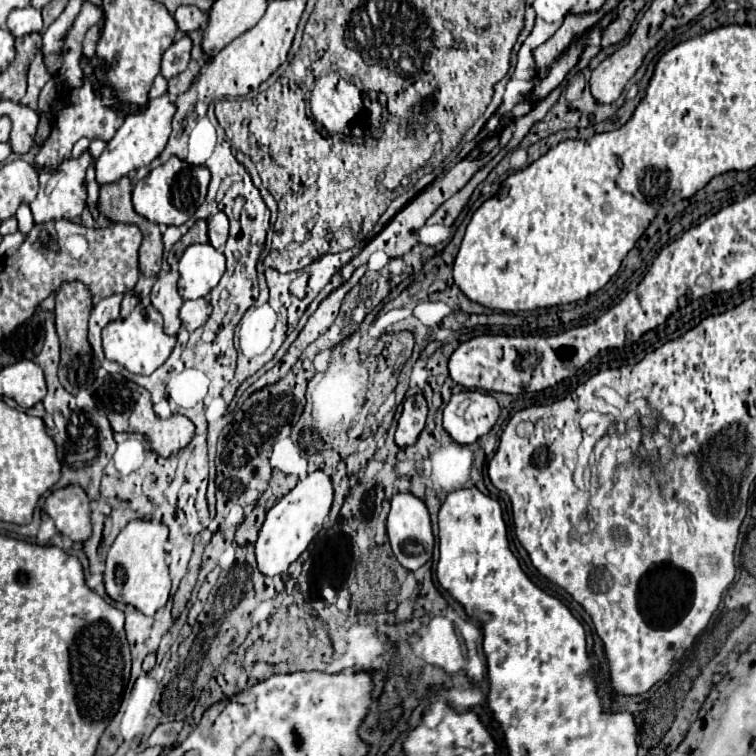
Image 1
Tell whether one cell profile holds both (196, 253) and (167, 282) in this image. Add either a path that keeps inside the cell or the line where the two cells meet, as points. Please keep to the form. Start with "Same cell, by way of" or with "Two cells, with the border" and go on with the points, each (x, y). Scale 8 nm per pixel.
Two cells, with the border (177, 267), (180, 274), (180, 278), (178, 281), (178, 291), (181, 295), (181, 298), (183, 298), (184, 301)

